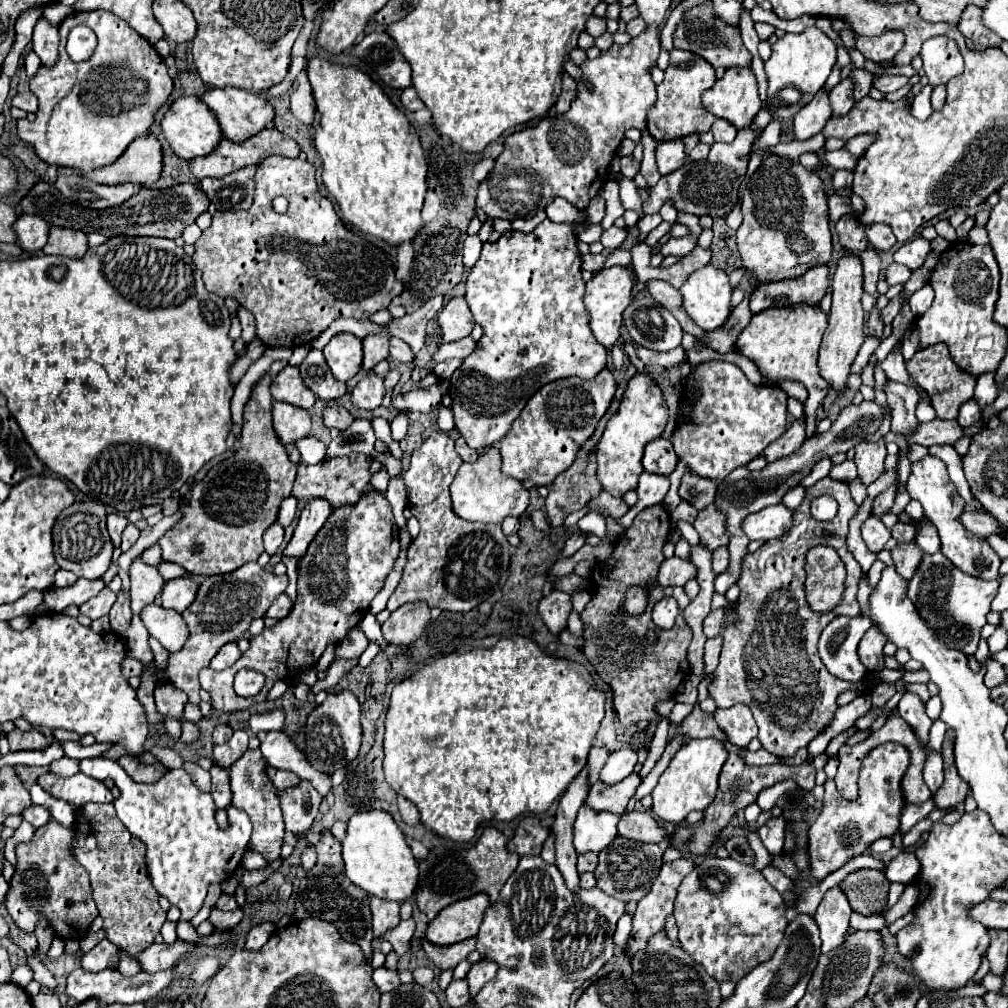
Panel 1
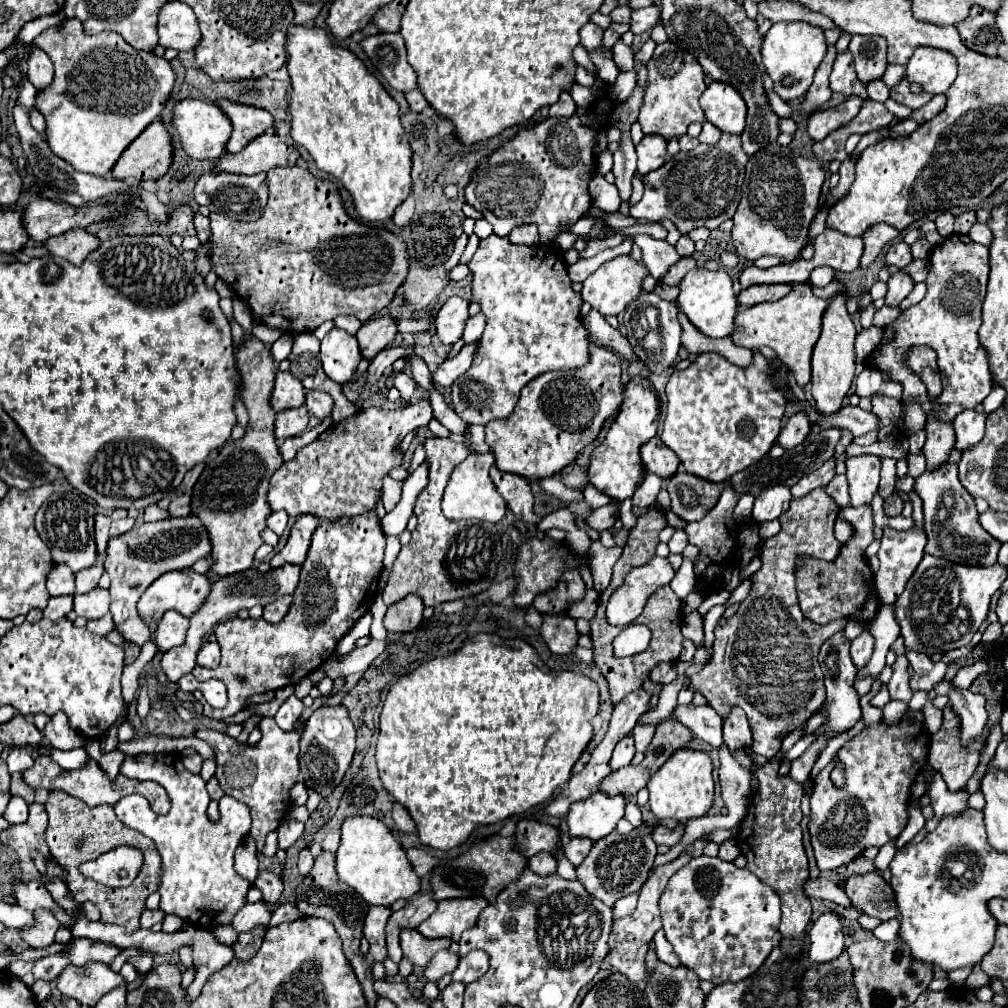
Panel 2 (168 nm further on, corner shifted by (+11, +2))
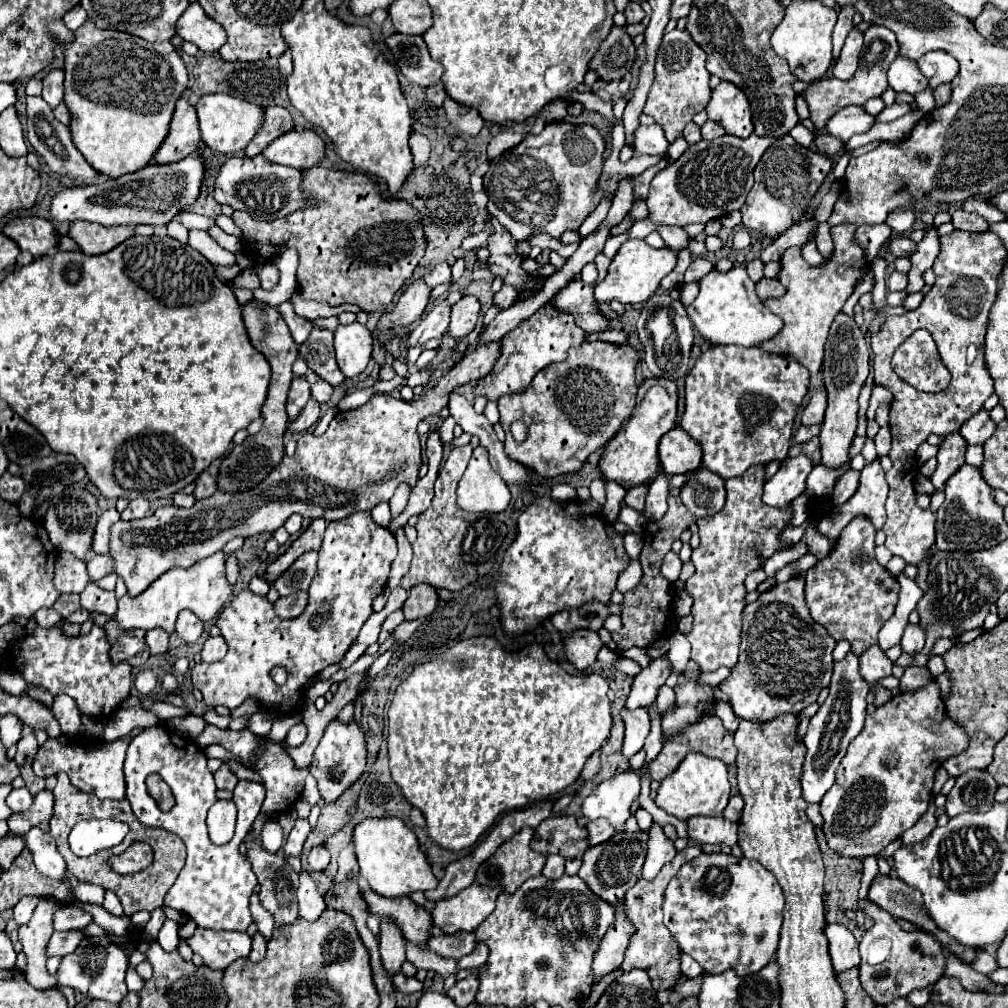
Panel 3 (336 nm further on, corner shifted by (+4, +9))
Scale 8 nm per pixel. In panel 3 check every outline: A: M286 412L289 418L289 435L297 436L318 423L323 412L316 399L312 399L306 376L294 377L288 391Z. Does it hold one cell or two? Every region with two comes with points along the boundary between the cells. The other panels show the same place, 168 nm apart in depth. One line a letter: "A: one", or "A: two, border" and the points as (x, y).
A: two, border (311, 399), (302, 407), (298, 415), (289, 422)

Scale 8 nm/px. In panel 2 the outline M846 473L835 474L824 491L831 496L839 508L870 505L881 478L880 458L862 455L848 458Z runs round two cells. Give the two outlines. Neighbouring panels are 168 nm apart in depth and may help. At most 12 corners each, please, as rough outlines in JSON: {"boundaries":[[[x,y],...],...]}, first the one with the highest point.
{"boundaries":[[[848,458],[850,505],[870,505],[881,478],[880,458]],[[835,474],[824,491],[839,508],[850,505],[845,474]]]}

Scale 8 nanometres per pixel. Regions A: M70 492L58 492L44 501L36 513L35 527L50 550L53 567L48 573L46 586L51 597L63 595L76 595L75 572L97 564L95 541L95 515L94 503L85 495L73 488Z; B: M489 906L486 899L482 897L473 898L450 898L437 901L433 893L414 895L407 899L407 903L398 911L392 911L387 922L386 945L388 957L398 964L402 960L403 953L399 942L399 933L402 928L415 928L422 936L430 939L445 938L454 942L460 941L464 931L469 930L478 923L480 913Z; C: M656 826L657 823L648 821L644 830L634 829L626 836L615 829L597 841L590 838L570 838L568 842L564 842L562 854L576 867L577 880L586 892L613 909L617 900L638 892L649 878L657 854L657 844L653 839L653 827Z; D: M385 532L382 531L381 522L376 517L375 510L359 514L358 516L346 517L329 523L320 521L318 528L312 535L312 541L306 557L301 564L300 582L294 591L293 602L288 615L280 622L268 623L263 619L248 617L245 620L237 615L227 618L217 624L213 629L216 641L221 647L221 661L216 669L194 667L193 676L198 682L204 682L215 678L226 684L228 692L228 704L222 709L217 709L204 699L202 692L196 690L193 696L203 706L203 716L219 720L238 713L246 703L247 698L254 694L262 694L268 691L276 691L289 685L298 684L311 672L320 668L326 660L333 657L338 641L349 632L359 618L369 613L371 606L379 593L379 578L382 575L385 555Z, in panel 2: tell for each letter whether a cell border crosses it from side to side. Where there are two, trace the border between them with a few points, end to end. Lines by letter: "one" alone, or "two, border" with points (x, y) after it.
A: two, border (53, 565), (64, 563), (74, 573)
B: two, border (438, 901), (434, 911), (417, 928)
C: two, border (594, 841), (587, 854), (577, 867)
D: one

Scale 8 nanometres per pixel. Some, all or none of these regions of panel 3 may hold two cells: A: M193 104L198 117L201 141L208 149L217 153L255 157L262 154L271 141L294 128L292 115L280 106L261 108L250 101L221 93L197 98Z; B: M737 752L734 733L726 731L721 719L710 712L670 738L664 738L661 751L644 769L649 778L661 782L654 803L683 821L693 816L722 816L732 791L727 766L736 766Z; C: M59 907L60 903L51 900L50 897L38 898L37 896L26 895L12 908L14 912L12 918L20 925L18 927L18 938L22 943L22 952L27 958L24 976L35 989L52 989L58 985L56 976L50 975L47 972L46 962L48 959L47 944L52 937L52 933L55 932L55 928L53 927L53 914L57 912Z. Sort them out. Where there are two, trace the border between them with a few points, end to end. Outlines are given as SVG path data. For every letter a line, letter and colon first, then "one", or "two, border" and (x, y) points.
A: two, border (262, 108), (262, 123), (246, 145), (242, 154)
B: two, border (726, 766), (716, 757), (707, 756), (697, 751), (690, 751), (674, 770), (660, 781)
C: two, border (41, 898), (34, 907), (28, 921), (20, 925)

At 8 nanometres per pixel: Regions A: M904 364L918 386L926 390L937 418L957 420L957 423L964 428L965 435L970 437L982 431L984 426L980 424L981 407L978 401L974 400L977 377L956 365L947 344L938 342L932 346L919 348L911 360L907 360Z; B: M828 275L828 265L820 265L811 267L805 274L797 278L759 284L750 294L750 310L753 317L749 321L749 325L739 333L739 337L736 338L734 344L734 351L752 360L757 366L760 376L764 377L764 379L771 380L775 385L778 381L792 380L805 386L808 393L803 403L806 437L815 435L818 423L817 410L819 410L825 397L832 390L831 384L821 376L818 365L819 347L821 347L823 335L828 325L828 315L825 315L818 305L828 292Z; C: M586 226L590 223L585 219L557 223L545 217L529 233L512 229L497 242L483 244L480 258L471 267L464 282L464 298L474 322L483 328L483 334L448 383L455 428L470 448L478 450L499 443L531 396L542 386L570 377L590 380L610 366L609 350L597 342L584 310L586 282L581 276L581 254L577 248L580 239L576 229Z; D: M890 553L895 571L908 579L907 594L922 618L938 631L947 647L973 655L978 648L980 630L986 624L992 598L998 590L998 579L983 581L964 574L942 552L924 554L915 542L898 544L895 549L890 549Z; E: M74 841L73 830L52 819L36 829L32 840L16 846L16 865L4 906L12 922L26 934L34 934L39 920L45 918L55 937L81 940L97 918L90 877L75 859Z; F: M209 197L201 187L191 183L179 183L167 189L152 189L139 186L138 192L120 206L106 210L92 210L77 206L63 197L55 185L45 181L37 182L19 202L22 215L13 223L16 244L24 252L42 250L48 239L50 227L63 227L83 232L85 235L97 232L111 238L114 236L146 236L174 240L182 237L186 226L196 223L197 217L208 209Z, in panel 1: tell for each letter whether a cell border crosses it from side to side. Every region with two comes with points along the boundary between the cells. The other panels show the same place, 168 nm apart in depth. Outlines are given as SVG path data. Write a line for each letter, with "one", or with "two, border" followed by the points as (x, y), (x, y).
A: two, border (973, 398), (968, 398), (958, 408), (955, 415), (956, 419)
B: two, border (817, 307), (804, 302), (794, 306), (770, 307), (753, 314)
C: one
D: two, border (924, 554), (911, 575), (910, 581)
E: one
F: two, border (22, 214), (39, 215), (50, 226)

